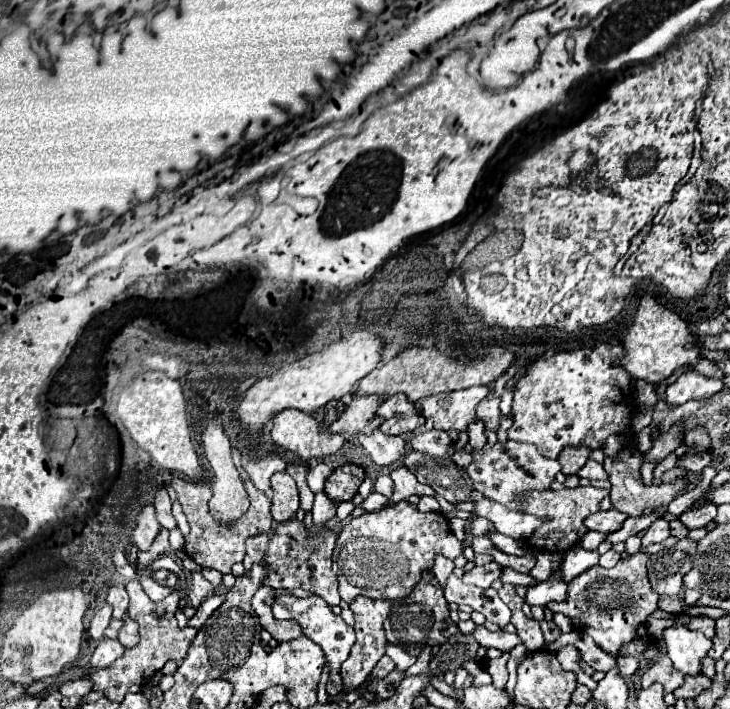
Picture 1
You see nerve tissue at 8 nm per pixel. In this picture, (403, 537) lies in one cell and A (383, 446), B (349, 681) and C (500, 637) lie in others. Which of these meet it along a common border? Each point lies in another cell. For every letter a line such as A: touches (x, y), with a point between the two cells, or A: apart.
A: apart
B: touches (371, 598)
C: apart

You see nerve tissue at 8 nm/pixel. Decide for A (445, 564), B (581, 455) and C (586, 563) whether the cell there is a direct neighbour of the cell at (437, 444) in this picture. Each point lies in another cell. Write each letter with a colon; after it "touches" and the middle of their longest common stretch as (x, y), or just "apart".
A: apart
B: apart
C: apart

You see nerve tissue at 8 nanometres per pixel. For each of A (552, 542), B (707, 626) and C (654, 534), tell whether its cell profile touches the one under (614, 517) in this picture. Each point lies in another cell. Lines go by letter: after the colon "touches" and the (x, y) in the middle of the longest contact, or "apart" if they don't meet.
A: touches (586, 517)
B: apart
C: apart

